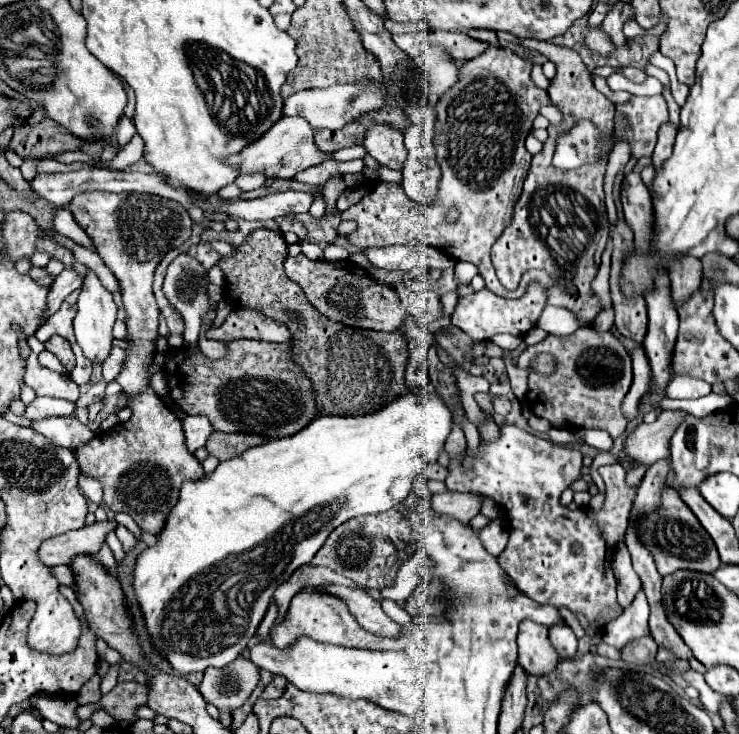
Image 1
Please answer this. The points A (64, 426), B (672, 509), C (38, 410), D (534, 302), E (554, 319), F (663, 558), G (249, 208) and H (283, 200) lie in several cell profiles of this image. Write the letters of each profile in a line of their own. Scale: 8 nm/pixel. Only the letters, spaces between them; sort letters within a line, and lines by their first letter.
A
B F
C
D
E
G H

